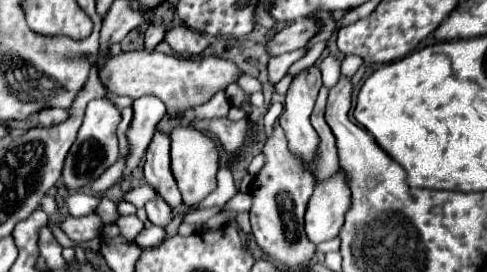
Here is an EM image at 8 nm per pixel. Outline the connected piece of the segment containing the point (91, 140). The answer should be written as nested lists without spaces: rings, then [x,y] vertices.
[[[95,98],[87,104],[83,124],[77,132],[77,138],[67,154],[65,168],[63,168],[63,182],[67,188],[81,188],[95,182],[111,164],[119,160],[119,146],[115,130],[121,122],[121,112],[113,106],[111,98]]]

